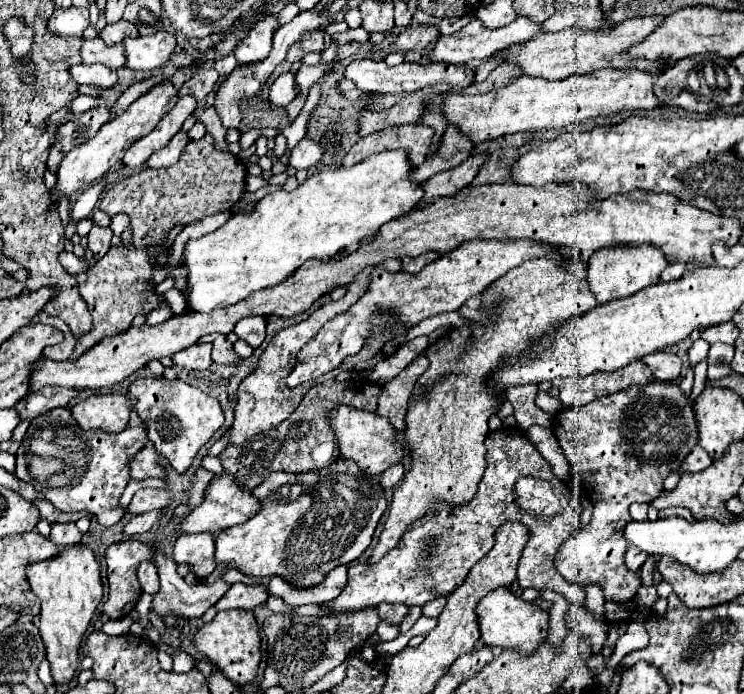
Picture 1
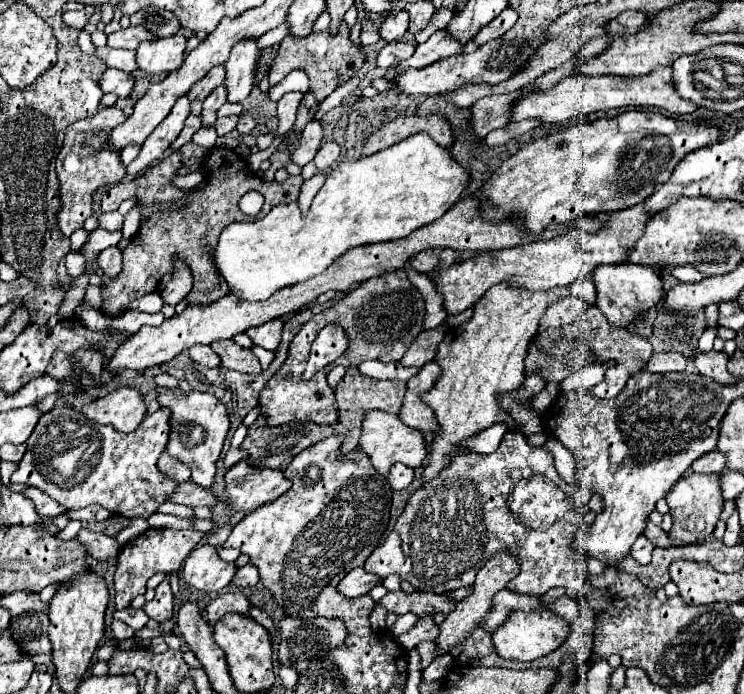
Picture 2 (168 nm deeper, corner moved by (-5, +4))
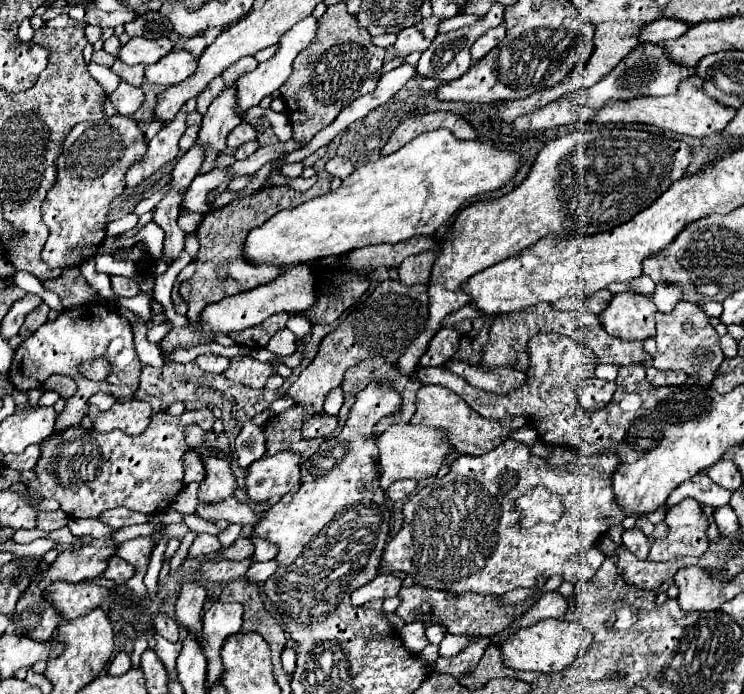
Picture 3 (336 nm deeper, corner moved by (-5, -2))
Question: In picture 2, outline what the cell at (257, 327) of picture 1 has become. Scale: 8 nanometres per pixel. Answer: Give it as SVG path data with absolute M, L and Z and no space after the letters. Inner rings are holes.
M277 318L277 320L271 320L263 326L257 326L257 328L251 328L249 332L245 332L255 346L261 346L265 350L271 350L271 352L277 352L279 348L279 342L281 342L281 332L283 332L283 320Z

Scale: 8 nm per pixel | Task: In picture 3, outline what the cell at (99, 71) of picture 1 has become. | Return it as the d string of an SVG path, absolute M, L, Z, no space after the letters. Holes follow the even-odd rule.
M121 82L107 98L113 102L113 106L117 108L117 112L123 114L123 116L131 116L133 112L137 112L137 108L145 100L141 88L125 84L125 82Z

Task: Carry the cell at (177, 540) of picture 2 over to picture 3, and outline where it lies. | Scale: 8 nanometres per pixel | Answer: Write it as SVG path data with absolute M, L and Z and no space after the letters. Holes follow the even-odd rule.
M197 534L193 544L189 546L187 558L195 558L195 556L205 556L209 552L219 552L223 546L219 544L219 540L211 534Z

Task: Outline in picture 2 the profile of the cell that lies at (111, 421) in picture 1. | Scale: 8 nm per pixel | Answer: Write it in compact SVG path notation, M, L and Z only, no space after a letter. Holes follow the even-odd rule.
M119 388L85 404L81 412L97 424L111 424L119 432L133 432L143 422L147 408L139 390Z

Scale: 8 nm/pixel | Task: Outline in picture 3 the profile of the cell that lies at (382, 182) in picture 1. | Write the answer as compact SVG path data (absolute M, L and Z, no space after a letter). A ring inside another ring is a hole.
M433 130L413 138L409 144L389 156L381 156L377 162L369 162L353 170L349 178L341 182L337 190L327 192L321 198L303 202L301 206L281 210L263 226L253 228L243 242L243 258L251 266L293 266L297 262L311 262L333 254L343 254L355 248L371 244L397 244L411 236L431 236L441 224L445 224L469 198L501 188L517 172L519 156L513 152L501 152L489 142L457 140L449 130Z

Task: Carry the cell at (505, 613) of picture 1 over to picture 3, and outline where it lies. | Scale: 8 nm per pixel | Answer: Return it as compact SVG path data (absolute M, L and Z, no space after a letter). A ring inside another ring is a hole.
M545 618L529 628L521 628L517 634L501 644L503 664L513 670L533 670L533 672L559 672L573 662L573 658L591 644L591 634L581 624Z

